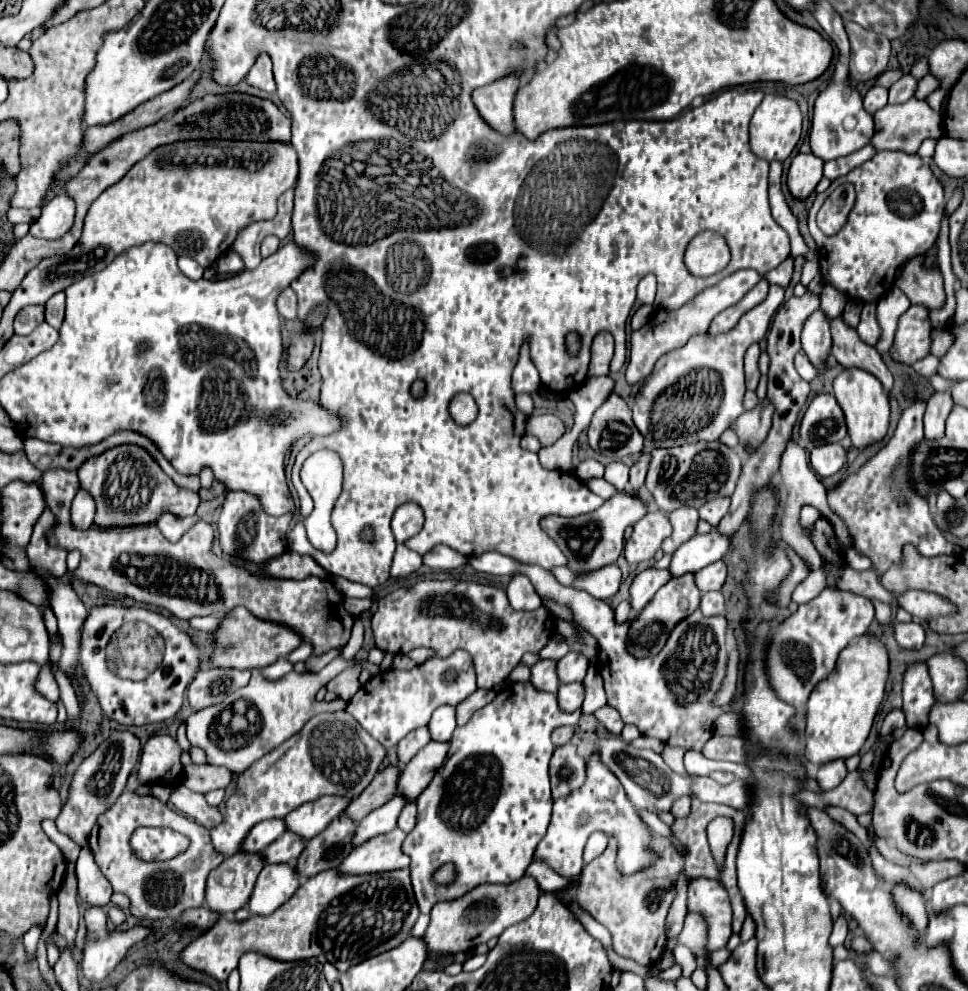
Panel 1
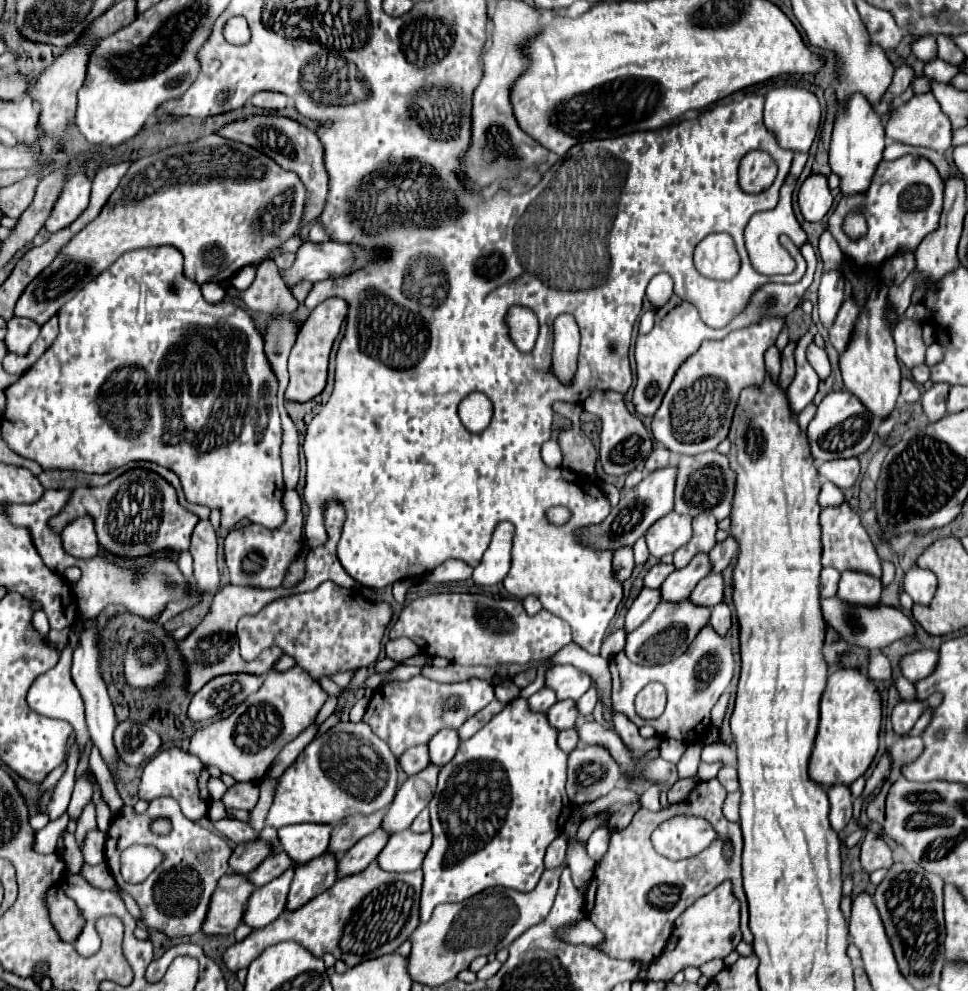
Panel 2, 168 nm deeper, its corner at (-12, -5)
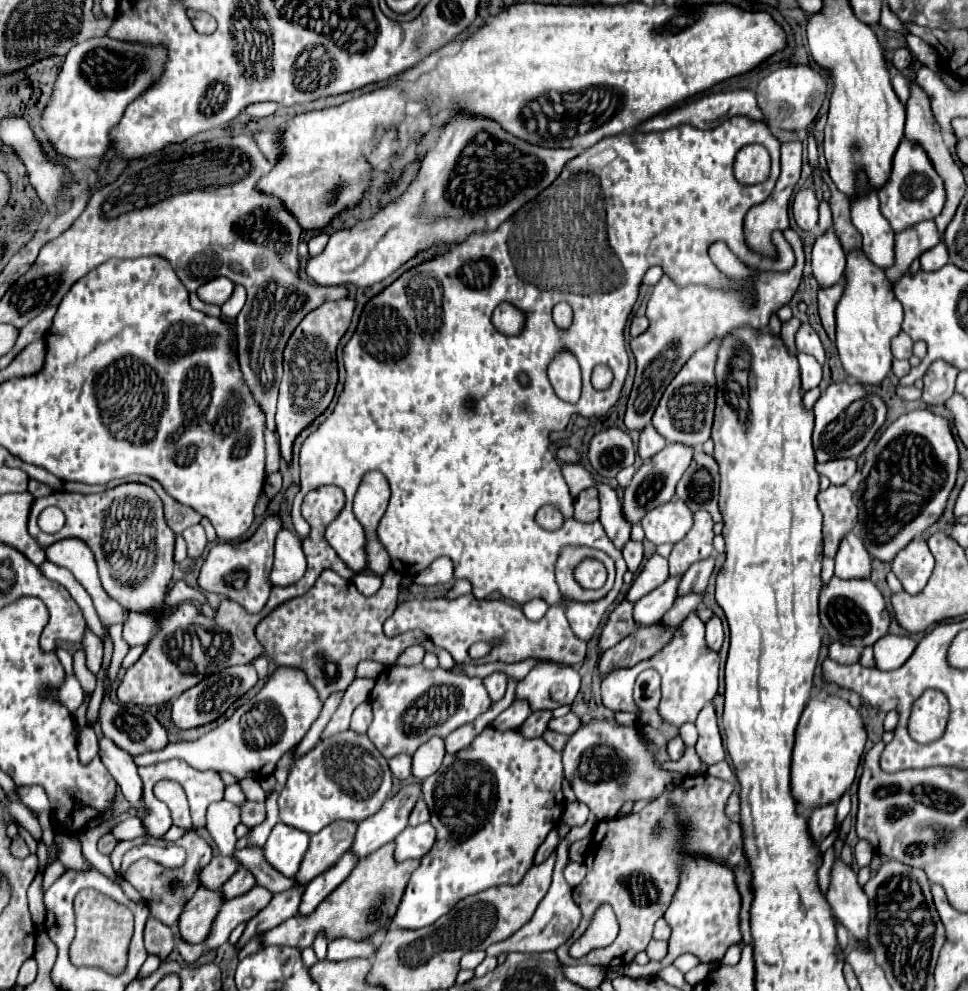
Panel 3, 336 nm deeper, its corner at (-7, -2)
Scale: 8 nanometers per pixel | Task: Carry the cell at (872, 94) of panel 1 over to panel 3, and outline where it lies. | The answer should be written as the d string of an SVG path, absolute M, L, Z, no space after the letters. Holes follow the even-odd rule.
M898 48L896 52L894 52L894 56L892 56L892 64L896 66L896 68L908 68L910 66L910 62L912 62L914 58L912 58L912 52L908 50L908 48Z

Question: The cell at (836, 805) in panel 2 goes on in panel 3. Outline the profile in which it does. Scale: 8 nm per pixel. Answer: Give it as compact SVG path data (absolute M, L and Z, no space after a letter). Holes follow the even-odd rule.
M828 804L824 808L816 808L808 816L808 834L816 846L834 830L834 818L836 818L834 804Z

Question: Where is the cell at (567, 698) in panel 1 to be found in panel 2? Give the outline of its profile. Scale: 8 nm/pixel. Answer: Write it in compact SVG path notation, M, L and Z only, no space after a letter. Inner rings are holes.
M573 699L557 701L555 707L551 707L551 709L547 711L547 717L549 717L549 723L551 723L553 727L557 727L559 731L561 731L561 729L571 729L571 727L575 727L577 717L579 717L577 703L575 703Z

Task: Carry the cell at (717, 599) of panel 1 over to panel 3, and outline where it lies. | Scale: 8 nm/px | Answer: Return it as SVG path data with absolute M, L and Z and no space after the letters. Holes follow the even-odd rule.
M714 616L710 622L706 622L706 646L714 652L718 652L722 648L724 642L724 630L722 630L722 622L718 616Z

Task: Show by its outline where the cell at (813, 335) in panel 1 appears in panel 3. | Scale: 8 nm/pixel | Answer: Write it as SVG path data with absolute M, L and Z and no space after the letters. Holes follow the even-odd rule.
M830 228L816 238L812 248L814 278L822 288L832 286L842 278L844 266L846 266L846 252L836 232Z

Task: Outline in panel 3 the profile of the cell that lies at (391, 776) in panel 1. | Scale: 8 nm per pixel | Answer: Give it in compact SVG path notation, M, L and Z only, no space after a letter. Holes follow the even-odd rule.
M336 822L336 824L330 824L328 828L324 828L324 832L320 832L320 836L312 836L308 852L306 852L294 880L300 886L306 886L318 874L332 868L332 864L336 864L340 860L340 856L350 850L354 832L356 832L356 824Z

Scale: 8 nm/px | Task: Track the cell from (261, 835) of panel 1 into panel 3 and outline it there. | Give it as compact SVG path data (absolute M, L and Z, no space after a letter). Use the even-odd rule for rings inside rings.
M214 856L208 866L202 868L200 872L200 886L206 890L218 890L232 872L238 870L238 862L234 858L224 858L224 856Z

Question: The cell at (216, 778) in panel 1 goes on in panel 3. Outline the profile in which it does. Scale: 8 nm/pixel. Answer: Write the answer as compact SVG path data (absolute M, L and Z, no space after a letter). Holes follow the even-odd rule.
M246 802L242 808L242 824L246 824L248 828L262 824L266 820L266 808L262 802Z

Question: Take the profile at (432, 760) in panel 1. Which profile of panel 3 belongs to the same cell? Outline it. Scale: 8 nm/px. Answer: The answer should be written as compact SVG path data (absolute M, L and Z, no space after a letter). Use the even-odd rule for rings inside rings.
M408 784L398 794L394 794L392 800L388 800L388 804L384 804L384 808L376 812L376 816L360 822L354 844L350 848L354 856L358 860L366 858L380 846L392 842L408 826L408 816L420 794L422 792L418 784Z

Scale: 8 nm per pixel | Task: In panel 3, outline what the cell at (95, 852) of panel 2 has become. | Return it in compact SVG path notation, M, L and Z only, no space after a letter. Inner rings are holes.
M84 726L80 730L78 748L80 748L80 760L84 760L84 762L92 760L98 754L98 738L96 738L96 732L90 726Z

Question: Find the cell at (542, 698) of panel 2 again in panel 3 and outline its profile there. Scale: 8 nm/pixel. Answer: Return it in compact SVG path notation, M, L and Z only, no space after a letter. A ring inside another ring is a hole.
M514 700L510 708L506 708L494 722L492 722L492 728L500 730L500 732L506 732L506 730L516 730L528 716L530 716L530 708L528 704L524 704L522 700Z

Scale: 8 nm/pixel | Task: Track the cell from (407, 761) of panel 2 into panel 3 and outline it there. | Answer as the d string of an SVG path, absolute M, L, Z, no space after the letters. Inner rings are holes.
M404 754L394 756L394 758L388 760L388 764L390 764L392 774L394 774L398 780L408 780L408 778L410 778L410 766L412 766L412 758L410 758L410 756L404 756Z

